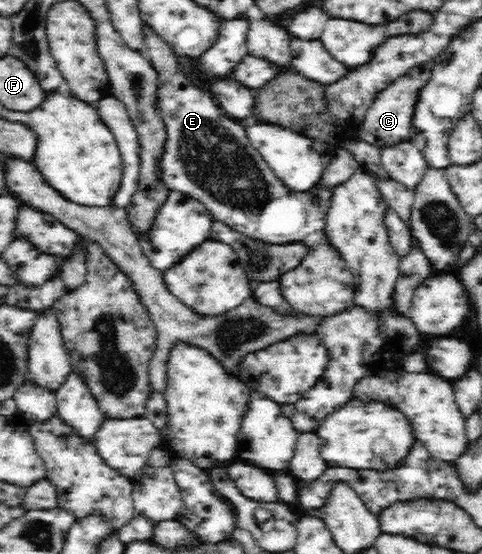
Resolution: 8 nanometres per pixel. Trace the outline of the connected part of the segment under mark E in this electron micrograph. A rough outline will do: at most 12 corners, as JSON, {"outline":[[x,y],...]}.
{"outline":[[143,23],[168,190],[268,245],[324,231]]}

